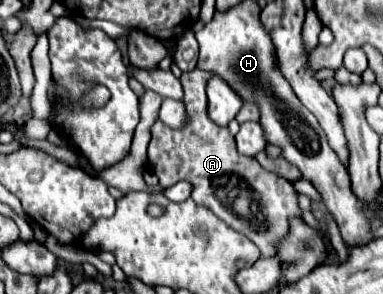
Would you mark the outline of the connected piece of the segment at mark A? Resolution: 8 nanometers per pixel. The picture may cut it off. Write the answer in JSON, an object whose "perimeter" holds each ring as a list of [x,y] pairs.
{"perimeter":[[[199,68],[183,72],[183,102],[189,110],[189,126],[185,126],[185,130],[173,130],[161,120],[151,126],[151,142],[147,152],[149,168],[155,172],[163,188],[171,188],[179,180],[191,182],[193,200],[199,206],[209,208],[233,230],[255,242],[261,250],[261,256],[273,256],[275,244],[289,230],[289,216],[301,216],[297,192],[289,180],[263,170],[257,160],[241,156],[235,148],[235,138],[229,134],[229,128],[217,126],[207,116],[205,86],[211,76],[211,72]]]}

